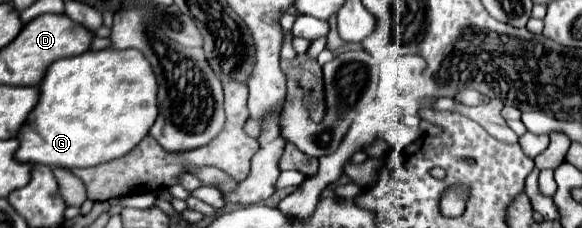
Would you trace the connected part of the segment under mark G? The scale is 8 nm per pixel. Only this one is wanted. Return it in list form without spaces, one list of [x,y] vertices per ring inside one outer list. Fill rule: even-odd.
[[[103,49],[103,51],[87,51],[87,53],[81,53],[77,57],[59,59],[49,67],[45,79],[41,81],[39,103],[31,111],[27,123],[23,125],[23,129],[17,137],[21,141],[21,147],[17,149],[17,159],[21,163],[43,163],[43,165],[49,165],[49,167],[95,167],[99,163],[109,163],[111,159],[119,159],[119,157],[127,155],[127,151],[131,151],[133,147],[137,147],[141,143],[141,139],[149,133],[151,125],[155,123],[157,113],[159,113],[157,111],[157,79],[155,79],[151,63],[147,63],[147,59],[141,51],[135,51],[135,49],[121,49],[121,51],[119,49]]]

